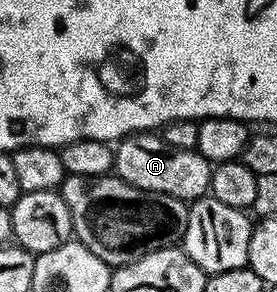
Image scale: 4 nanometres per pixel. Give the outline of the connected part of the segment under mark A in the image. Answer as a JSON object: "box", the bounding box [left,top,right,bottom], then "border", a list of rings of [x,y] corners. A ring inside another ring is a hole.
{"box":[114,131,213,203],"border":[[[152,131],[131,134],[114,149],[115,176],[147,193],[161,193],[185,203],[196,201],[209,192],[213,168],[213,162],[207,161],[195,149],[170,147],[163,136]]]}

